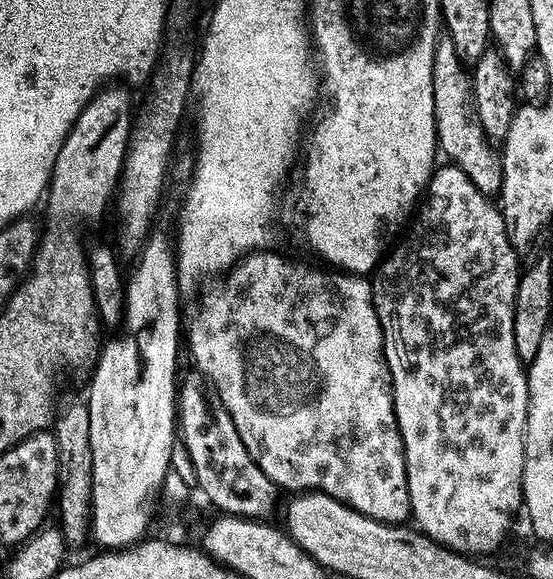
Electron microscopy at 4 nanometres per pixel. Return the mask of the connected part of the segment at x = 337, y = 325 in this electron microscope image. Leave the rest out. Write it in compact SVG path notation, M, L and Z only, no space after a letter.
M258 250L244 257L227 274L210 283L213 285L206 290L205 297L201 300L201 309L194 314L193 321L190 324L188 321L187 324L187 348L189 344L189 352L197 363L194 364L196 371L213 385L213 389L227 406L227 414L231 414L231 422L235 422L235 430L239 430L239 438L243 438L243 446L247 446L247 454L251 454L259 470L263 470L263 474L267 474L267 478L271 478L278 489L290 488L290 493L293 494L326 492L349 508L359 510L359 514L367 514L385 524L404 525L411 516L405 447L393 409L393 379L385 361L385 343L379 314L373 305L373 285L361 274L346 274L340 270L316 272L297 260L288 260L277 252L269 251L273 250Z

